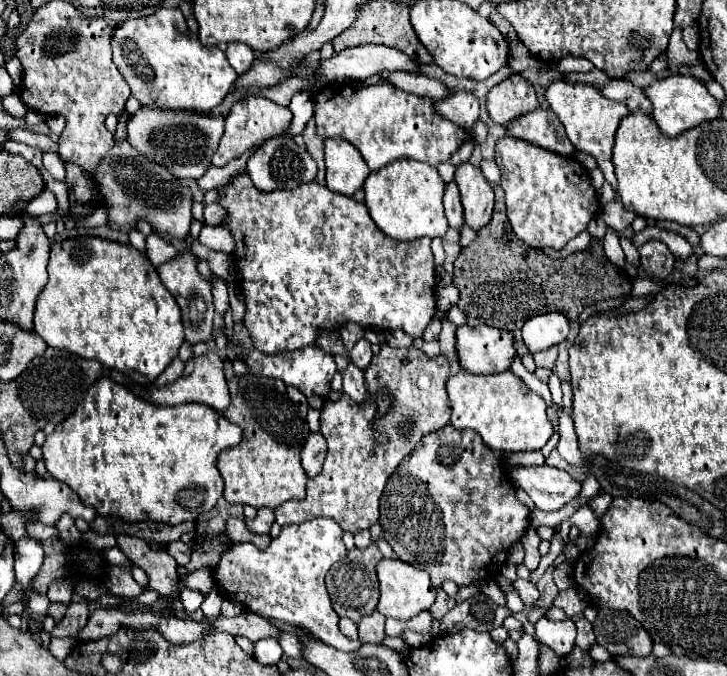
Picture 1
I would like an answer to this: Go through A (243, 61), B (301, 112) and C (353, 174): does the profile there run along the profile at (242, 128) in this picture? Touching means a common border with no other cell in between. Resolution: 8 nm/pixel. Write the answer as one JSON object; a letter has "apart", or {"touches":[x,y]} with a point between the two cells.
{"A":"apart","B":{"touches":[291,120]},"C":"apart"}

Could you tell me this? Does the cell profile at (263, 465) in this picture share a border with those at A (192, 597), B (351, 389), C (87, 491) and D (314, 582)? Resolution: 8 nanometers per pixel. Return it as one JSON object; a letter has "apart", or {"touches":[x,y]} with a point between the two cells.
{"A":"apart","B":"apart","C":{"touches":[227,448]},"D":"apart"}

